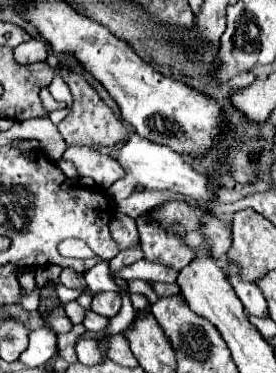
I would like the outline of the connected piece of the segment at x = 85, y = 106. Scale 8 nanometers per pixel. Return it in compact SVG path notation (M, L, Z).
M57 65L61 69L63 81L69 85L73 103L69 114L57 125L61 137L65 139L67 147L73 145L87 145L87 147L113 147L121 145L129 139L131 131L119 121L119 117L113 113L111 107L105 105L105 101L97 95L97 91L87 83L87 79L79 73L69 71L65 65Z

